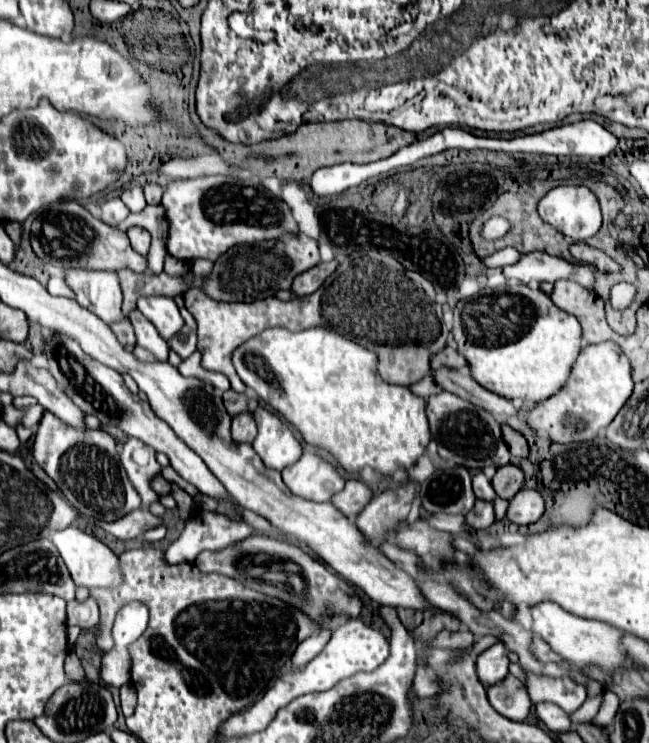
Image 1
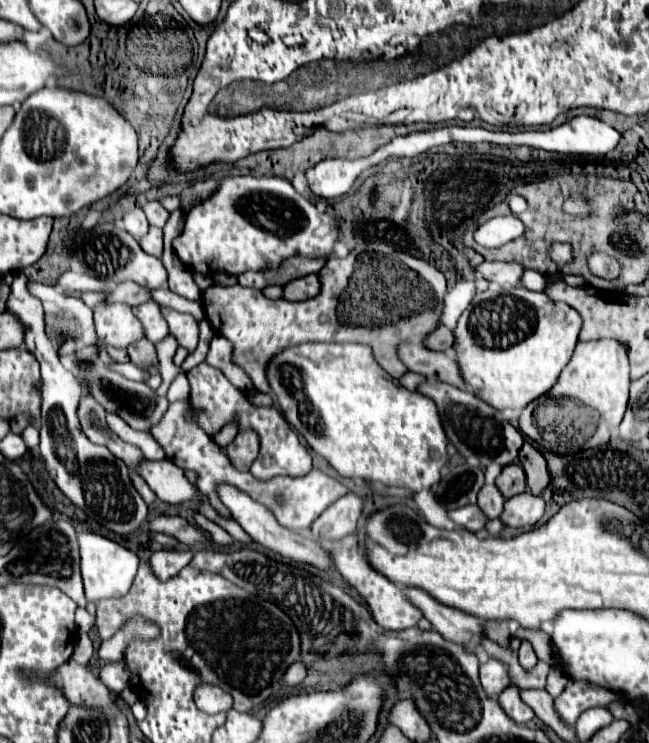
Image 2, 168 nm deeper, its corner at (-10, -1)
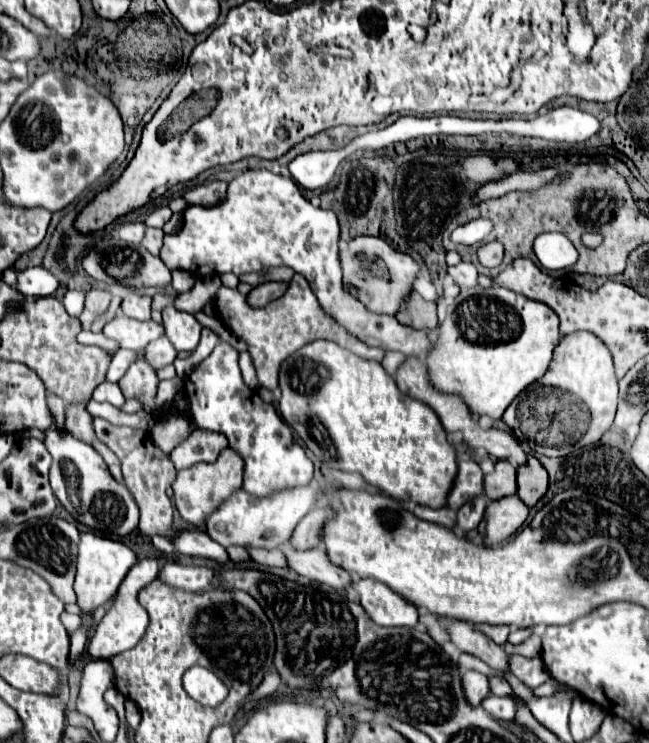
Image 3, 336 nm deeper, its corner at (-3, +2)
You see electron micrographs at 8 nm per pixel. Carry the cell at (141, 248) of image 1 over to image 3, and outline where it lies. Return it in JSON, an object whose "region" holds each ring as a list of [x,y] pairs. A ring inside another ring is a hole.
{"region":[[[147,228],[145,238],[143,238],[141,244],[143,244],[153,256],[157,256],[159,250],[161,250],[161,246],[163,246],[163,230],[159,230],[159,228]]]}

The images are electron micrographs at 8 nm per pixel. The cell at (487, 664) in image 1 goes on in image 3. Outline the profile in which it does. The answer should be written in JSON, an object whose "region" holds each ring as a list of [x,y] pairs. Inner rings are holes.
{"region":[[[465,672],[463,688],[467,692],[467,700],[471,700],[471,704],[475,704],[475,706],[479,706],[485,700],[485,696],[491,692],[489,678],[481,672]]]}

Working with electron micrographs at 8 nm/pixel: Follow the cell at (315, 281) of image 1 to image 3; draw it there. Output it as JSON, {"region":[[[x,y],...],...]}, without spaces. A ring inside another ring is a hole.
{"region":[[[267,282],[249,292],[249,304],[251,306],[267,306],[269,302],[277,300],[287,292],[289,284],[287,282]]]}

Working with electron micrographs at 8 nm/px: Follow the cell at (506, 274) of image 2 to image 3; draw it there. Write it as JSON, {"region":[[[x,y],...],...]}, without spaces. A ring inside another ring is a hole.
{"region":[[[461,262],[461,264],[453,266],[453,268],[449,268],[447,272],[449,272],[451,280],[457,282],[459,286],[477,286],[479,272],[471,262]]]}

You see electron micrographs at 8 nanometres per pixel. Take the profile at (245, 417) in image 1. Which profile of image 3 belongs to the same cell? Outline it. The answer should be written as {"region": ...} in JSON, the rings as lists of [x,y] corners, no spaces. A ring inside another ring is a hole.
{"region":[[[225,448],[213,464],[193,464],[191,468],[179,470],[173,482],[175,492],[173,500],[181,518],[191,526],[199,526],[205,520],[207,512],[211,512],[211,508],[215,508],[215,504],[219,504],[223,496],[229,496],[235,488],[241,486],[241,480],[243,480],[243,458],[233,448]]]}

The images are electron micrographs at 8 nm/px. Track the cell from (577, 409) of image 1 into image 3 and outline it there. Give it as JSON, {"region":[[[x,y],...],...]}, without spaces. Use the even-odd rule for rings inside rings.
{"region":[[[589,332],[561,340],[549,370],[505,410],[503,420],[515,438],[533,454],[567,456],[575,448],[599,442],[611,428],[617,410],[617,378],[609,348]]]}

